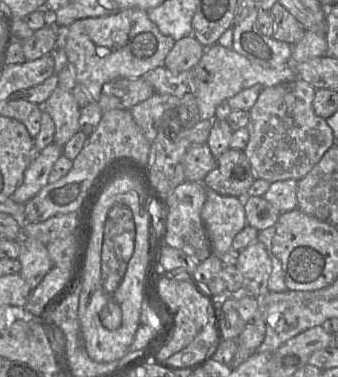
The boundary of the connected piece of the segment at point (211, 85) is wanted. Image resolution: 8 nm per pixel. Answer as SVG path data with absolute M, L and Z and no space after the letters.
M218 43L205 48L200 61L190 71L195 83L195 97L200 120L216 119L215 111L220 103L255 84L266 88L289 83L298 78L292 66L286 66L283 69L264 68L233 49L227 49Z

